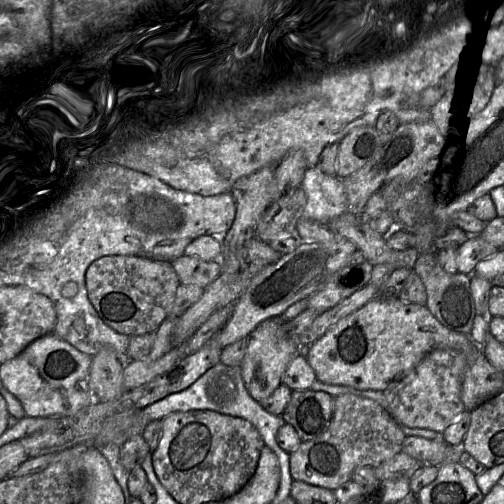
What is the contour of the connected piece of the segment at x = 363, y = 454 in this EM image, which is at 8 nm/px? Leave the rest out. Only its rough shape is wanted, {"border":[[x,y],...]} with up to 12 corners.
{"border":[[334,397],[327,430],[289,454],[294,480],[334,491],[400,453],[376,401]]}

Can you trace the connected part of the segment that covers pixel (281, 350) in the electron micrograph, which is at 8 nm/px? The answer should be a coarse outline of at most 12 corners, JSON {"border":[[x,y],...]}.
{"border":[[273,317],[247,337],[240,365],[249,394],[264,402],[299,352]]}

